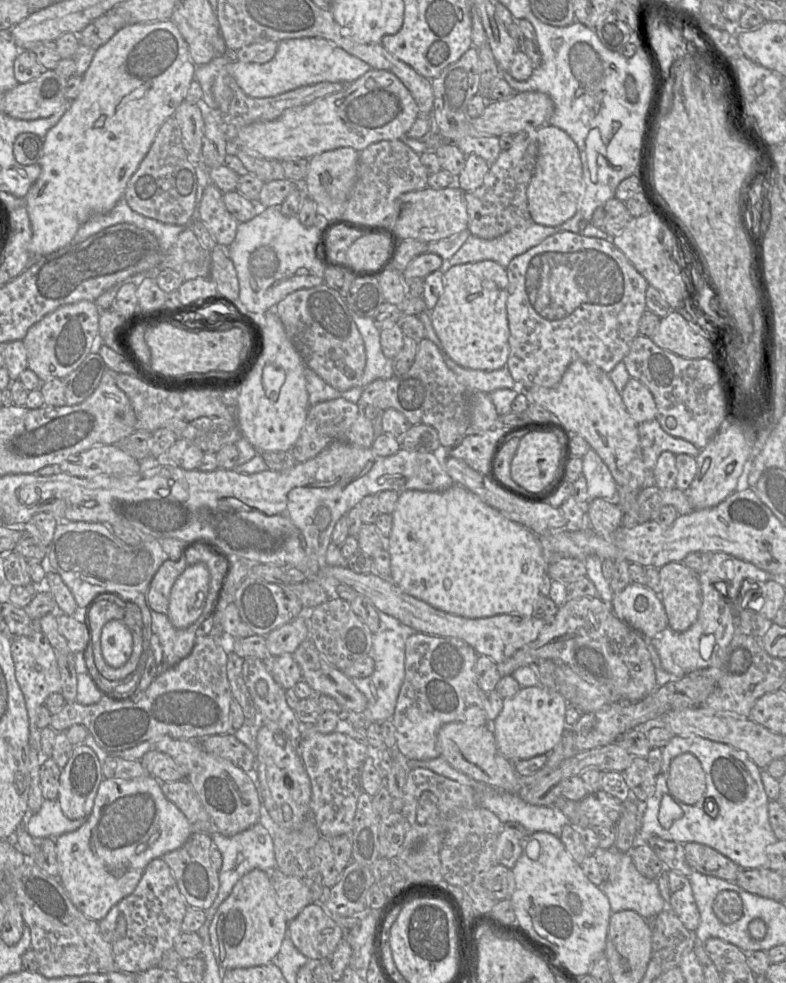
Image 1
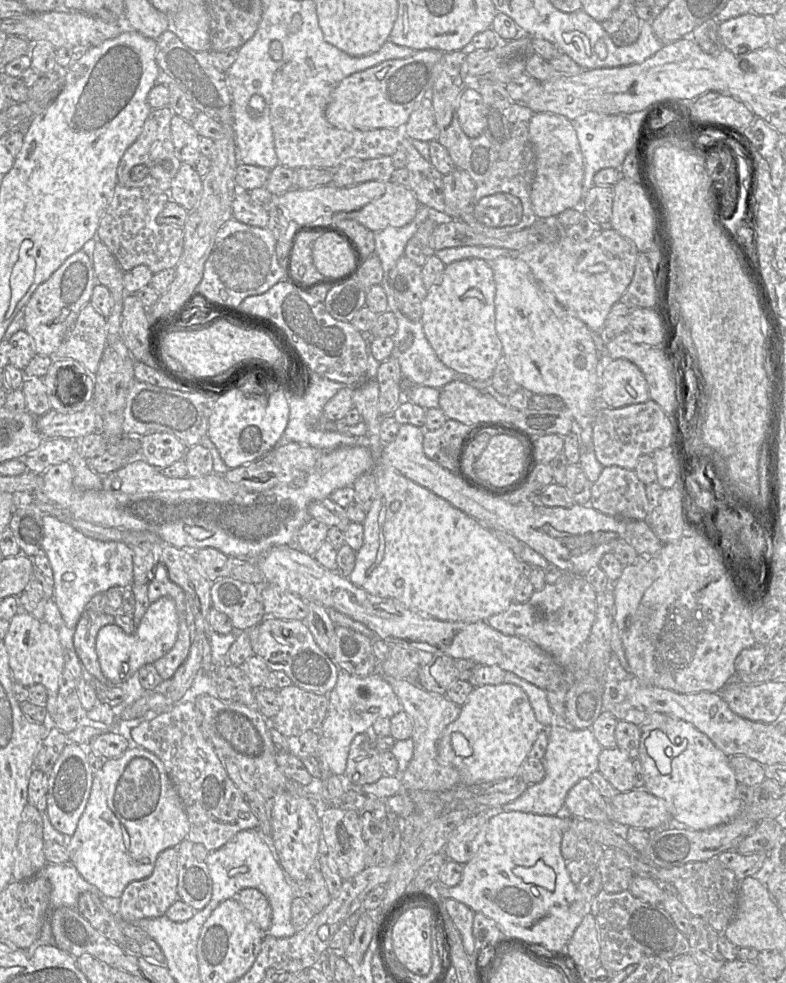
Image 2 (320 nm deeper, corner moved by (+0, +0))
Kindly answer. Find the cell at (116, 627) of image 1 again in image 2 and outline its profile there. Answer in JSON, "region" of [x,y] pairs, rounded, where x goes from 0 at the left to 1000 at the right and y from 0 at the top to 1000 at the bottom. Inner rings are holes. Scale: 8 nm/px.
{"region":[[[209,606],[191,613],[170,644],[159,644],[150,636],[137,635],[123,644],[122,663],[132,688],[146,696],[154,696],[184,675],[195,675],[207,668],[224,653],[228,630],[221,610]]]}

